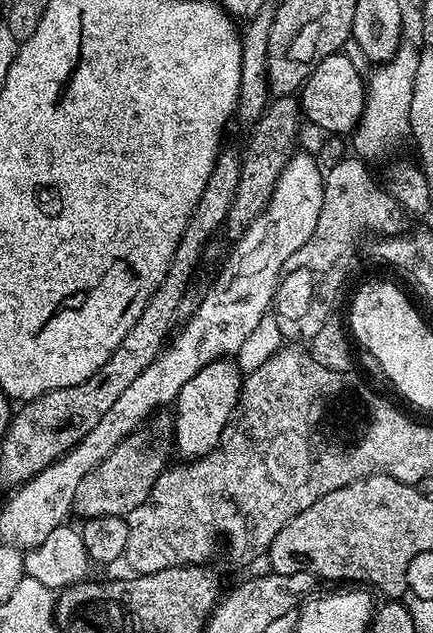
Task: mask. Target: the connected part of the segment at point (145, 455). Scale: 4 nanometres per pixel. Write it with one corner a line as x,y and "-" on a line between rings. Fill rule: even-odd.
155,414
145,425
126,435
124,441
120,441
120,445
116,445
116,449
112,449
112,453
108,453
100,465
96,465
96,469
84,473
84,481
76,485
73,514
82,515
83,520
109,515
125,517
132,509
136,509
136,505
144,505
167,466
166,450
171,450
173,442
174,415

